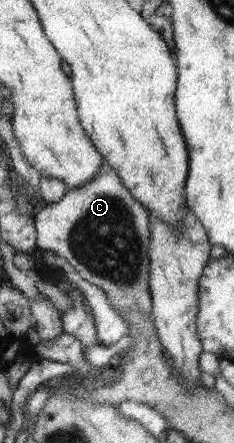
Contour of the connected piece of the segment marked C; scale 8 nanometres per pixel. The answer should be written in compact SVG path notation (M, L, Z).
M102 158L96 178L74 190L66 190L58 203L45 205L32 218L36 227L36 247L64 257L85 281L106 293L119 315L129 310L150 313L150 213L133 199L105 158Z

